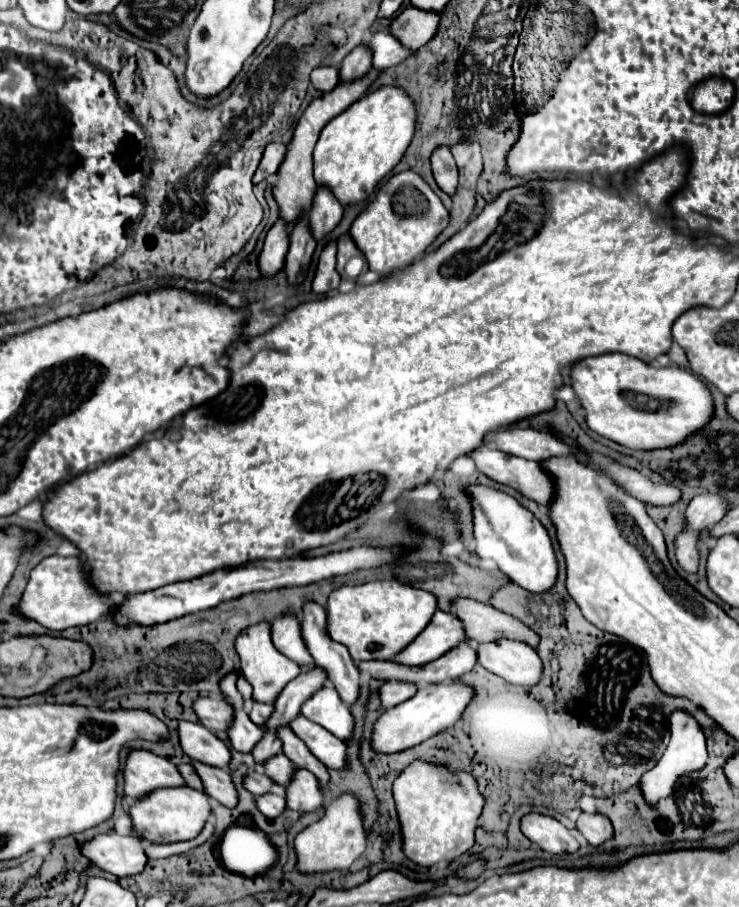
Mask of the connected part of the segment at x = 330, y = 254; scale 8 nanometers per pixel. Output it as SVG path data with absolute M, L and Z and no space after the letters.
M329 240L321 254L319 254L319 262L317 262L317 270L315 270L315 278L313 278L313 292L317 294L325 294L325 292L333 292L339 288L341 276L335 270L335 242Z

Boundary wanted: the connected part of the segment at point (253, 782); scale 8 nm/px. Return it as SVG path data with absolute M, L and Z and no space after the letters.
M255 770L255 772L249 772L249 774L247 774L245 788L247 788L249 792L257 794L257 796L267 794L267 792L283 792L283 794L285 794L285 788L279 790L279 786L273 784L273 780L271 780L267 774L263 774L261 770Z

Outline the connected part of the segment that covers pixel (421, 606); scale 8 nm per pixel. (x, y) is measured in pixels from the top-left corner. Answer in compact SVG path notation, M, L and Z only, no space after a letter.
M397 580L341 586L331 592L327 604L329 636L349 648L356 665L361 660L391 660L425 630L435 612L437 598L433 592Z

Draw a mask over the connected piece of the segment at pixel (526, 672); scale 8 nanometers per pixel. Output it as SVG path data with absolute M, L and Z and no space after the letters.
M501 638L497 642L479 644L477 656L483 668L515 686L535 686L543 678L539 654L523 642Z

